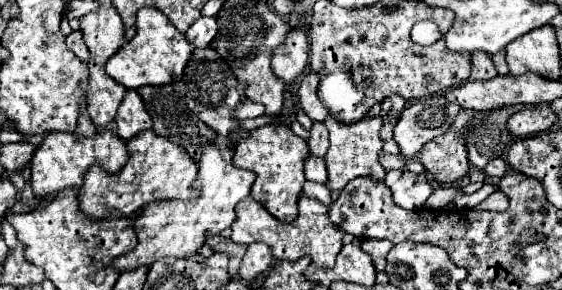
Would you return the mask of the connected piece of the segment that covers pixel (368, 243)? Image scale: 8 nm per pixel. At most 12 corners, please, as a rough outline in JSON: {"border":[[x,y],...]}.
{"border":[[363,240],[361,248],[373,258],[377,272],[385,270],[393,242]]}

